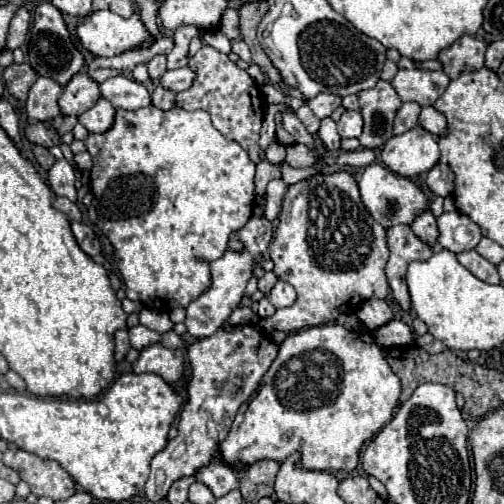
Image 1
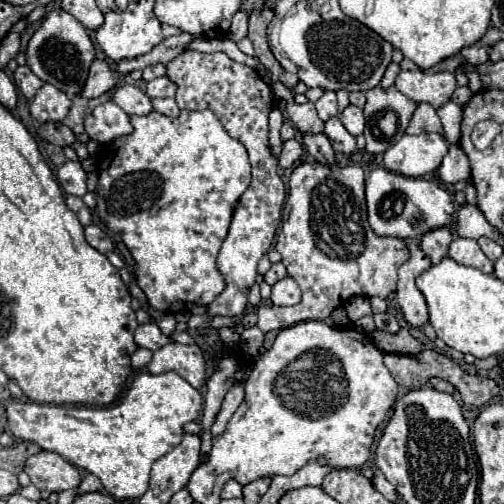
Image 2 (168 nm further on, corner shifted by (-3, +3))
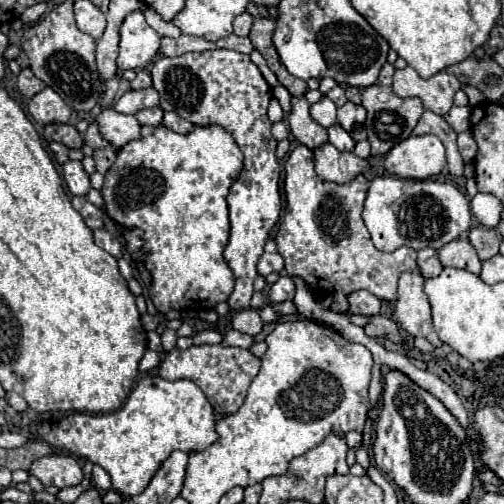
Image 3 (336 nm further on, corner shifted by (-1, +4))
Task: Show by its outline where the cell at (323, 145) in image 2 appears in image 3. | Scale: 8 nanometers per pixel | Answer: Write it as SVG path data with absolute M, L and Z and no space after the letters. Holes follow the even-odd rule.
M329 142L315 148L313 156L315 156L315 172L331 182L349 182L357 174L363 174L369 166L363 158L357 158L353 152L339 152Z

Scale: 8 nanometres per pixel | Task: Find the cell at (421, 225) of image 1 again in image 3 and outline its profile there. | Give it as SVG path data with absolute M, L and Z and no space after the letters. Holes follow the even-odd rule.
M433 248L419 250L417 264L419 264L425 278L433 278L433 276L441 274L441 270L443 270L443 264L441 264L441 260L437 256L437 250L433 250Z

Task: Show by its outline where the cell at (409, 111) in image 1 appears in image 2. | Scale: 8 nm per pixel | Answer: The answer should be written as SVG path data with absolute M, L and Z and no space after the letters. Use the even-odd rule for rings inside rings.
M419 103L417 111L413 113L413 119L407 127L409 135L421 135L421 133L441 133L443 135L443 125L437 117L437 111L429 103Z

